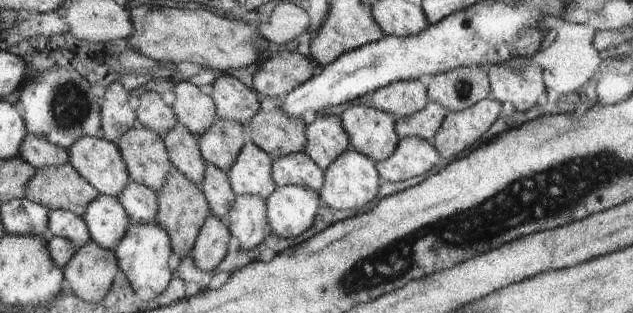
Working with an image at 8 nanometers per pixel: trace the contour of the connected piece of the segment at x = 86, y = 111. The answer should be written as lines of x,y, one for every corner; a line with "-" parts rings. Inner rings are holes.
55,67
53,70
44,72
36,78
26,80
20,91
19,103
24,106
26,111
23,120
25,121
28,135
40,136
50,142
50,145
54,144
63,150
68,150
80,138
102,136
100,101
94,95
92,85
88,83
88,80
85,80
74,70

